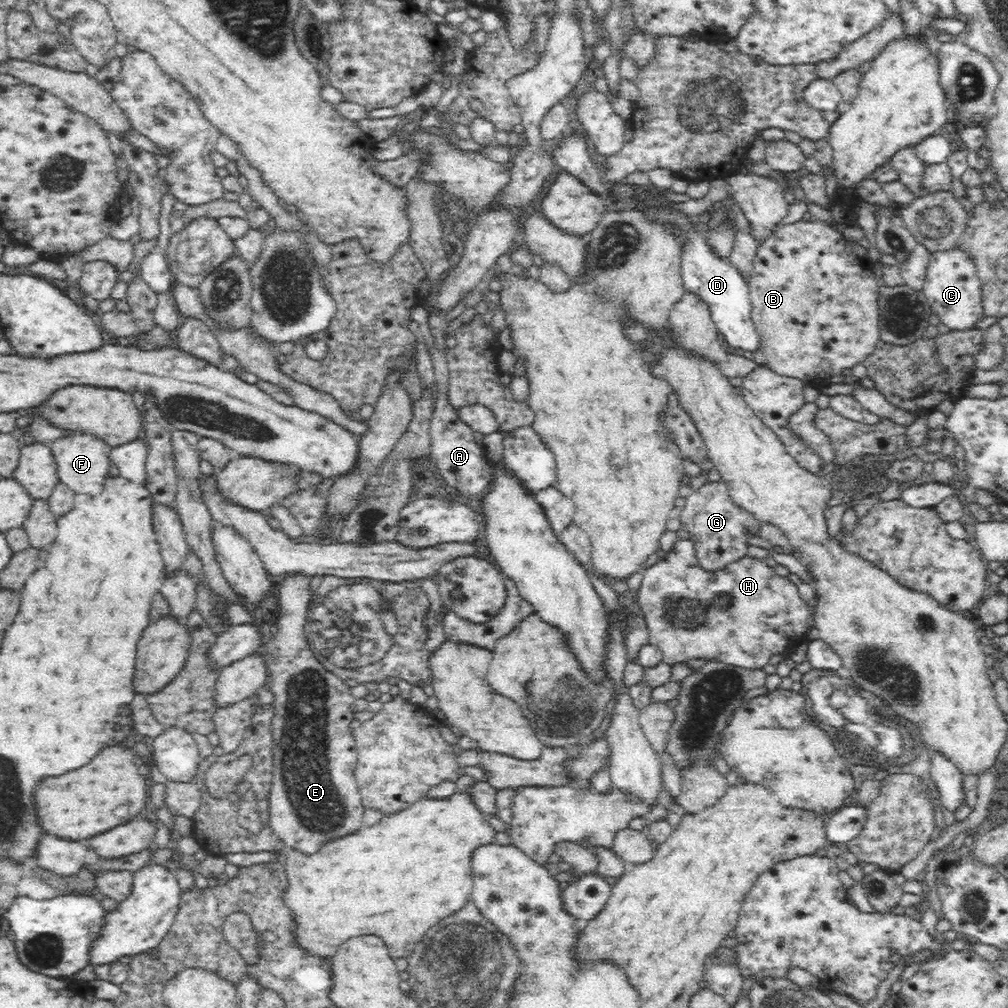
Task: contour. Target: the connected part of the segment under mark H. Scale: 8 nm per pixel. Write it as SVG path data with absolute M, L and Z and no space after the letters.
M743 557L714 572L701 566L686 566L680 558L676 560L676 566L678 568L672 568L670 560L656 562L654 566L642 570L643 577L637 588L638 606L648 628L648 643L660 648L664 663L673 666L689 660L714 660L760 670L768 666L770 658L784 658L796 646L807 641L813 605L802 599L796 584L787 577L779 576L763 560Z

